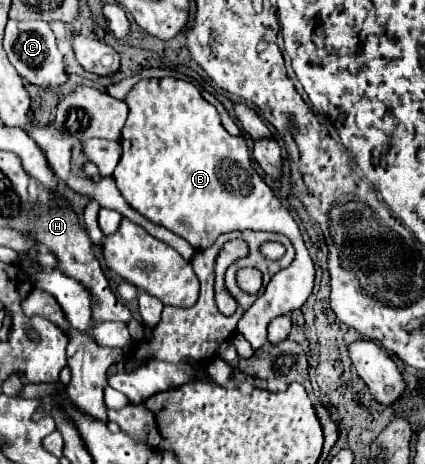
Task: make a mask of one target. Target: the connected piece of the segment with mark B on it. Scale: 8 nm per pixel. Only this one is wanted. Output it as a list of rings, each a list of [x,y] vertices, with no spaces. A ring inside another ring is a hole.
[[[174,77],[142,79],[126,93],[124,103],[128,105],[128,119],[120,139],[124,153],[112,177],[116,177],[114,181],[122,197],[138,213],[184,237],[194,249],[208,249],[208,245],[212,245],[212,241],[216,241],[218,235],[236,229],[276,231],[292,241],[296,249],[292,267],[276,273],[276,283],[272,283],[272,287],[266,287],[264,295],[256,299],[256,303],[250,307],[248,313],[244,313],[244,317],[238,323],[238,333],[242,333],[254,349],[262,347],[266,341],[266,325],[270,323],[270,319],[300,309],[314,287],[314,263],[304,245],[298,223],[252,167],[244,137],[232,137],[226,133],[226,129],[220,123],[218,111],[200,95],[200,91],[192,83]]]

